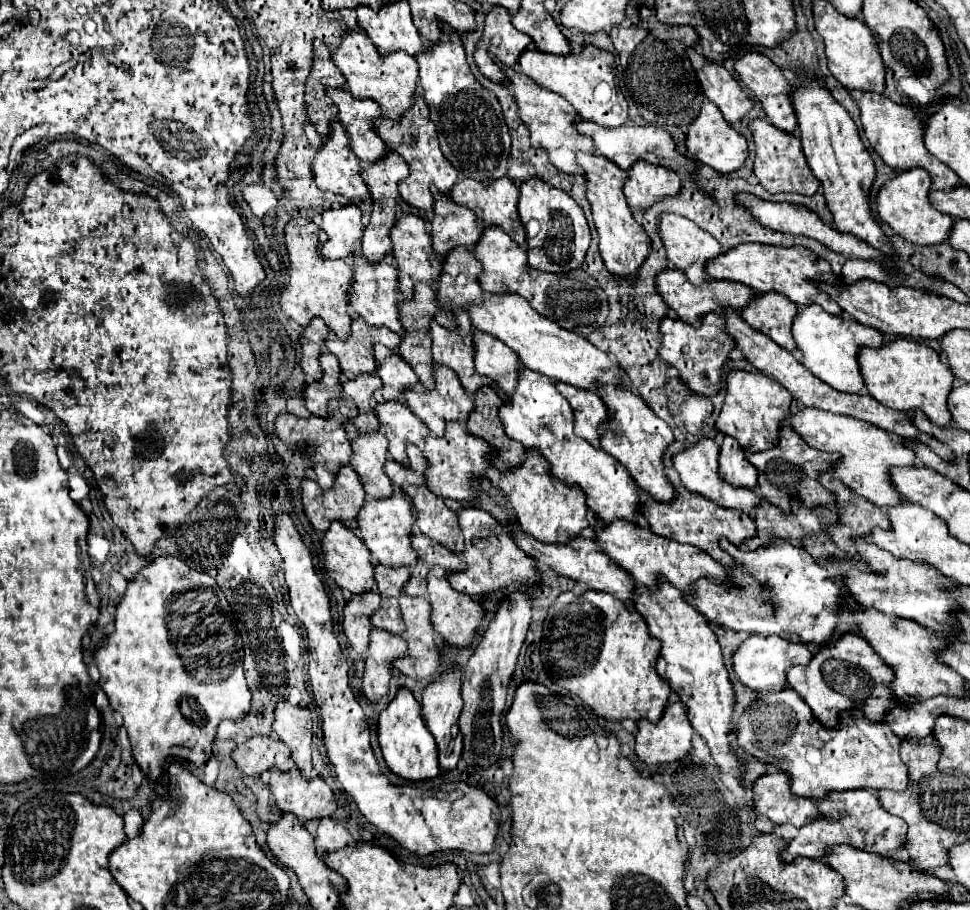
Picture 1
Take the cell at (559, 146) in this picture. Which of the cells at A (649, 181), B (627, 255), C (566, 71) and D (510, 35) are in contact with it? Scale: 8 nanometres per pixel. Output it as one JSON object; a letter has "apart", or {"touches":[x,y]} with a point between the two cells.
{"A":"apart","B":{"touches":[579,163]},"C":{"touches":[550,91]},"D":{"touches":[504,72]}}

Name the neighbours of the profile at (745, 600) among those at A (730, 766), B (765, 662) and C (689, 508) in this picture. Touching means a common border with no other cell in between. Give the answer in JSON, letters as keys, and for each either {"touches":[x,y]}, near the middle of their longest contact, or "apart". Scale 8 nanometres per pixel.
{"A":{"touches":[697,609]},"B":{"touches":[773,634]},"C":{"touches":[728,553]}}

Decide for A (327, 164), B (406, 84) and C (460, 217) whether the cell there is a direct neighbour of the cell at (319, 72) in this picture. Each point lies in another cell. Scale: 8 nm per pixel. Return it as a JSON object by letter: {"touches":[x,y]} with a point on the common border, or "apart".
{"A":{"touches":[329,127]},"B":{"touches":[339,71]},"C":"apart"}

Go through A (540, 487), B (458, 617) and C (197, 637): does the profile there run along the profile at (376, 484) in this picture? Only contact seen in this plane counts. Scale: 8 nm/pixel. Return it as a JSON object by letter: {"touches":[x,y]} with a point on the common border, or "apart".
{"A":"apart","B":"apart","C":"apart"}

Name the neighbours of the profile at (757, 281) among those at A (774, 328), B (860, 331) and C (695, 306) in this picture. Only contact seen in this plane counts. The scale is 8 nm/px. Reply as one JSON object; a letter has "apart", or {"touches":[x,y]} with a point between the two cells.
{"A":{"touches":[782,295]},"B":{"touches":[823,308]},"C":{"touches":[737,282]}}

